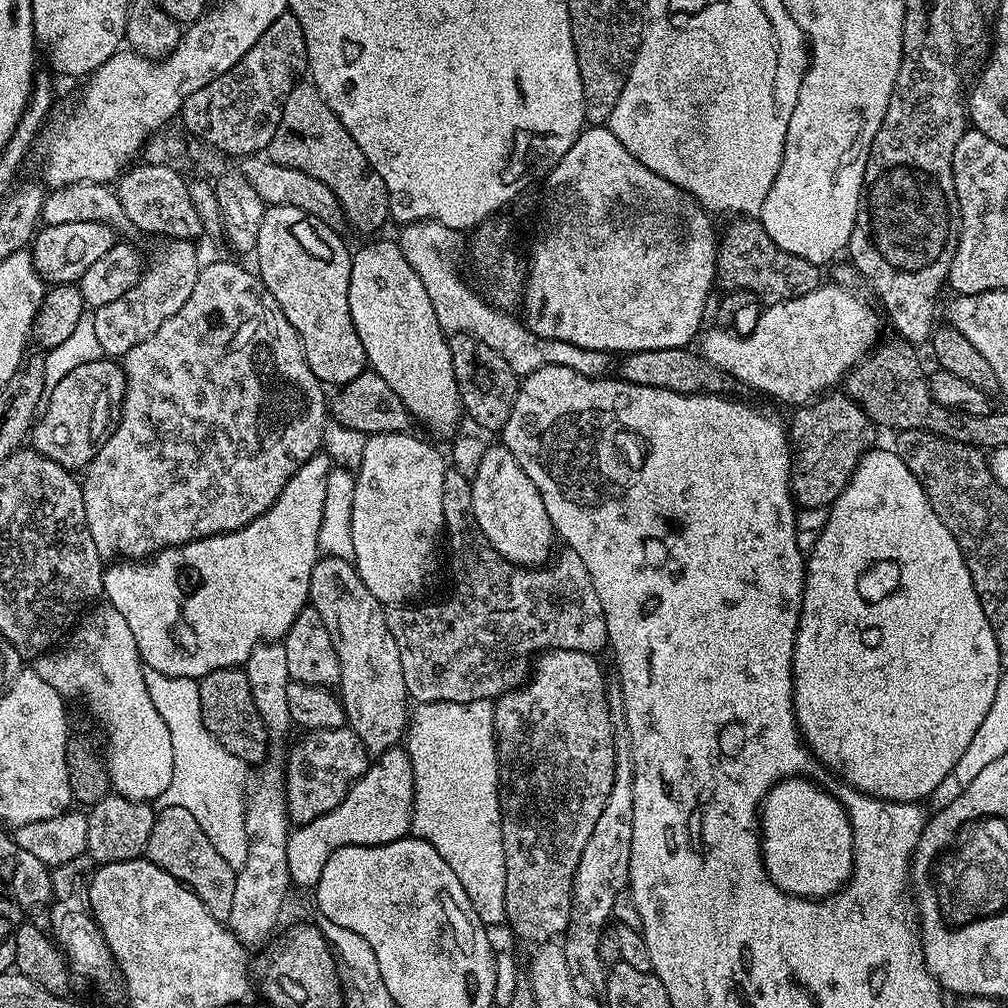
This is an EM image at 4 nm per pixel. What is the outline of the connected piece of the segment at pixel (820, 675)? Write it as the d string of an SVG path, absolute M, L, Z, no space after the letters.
M873 446L869 448L868 453L858 462L858 466L850 478L846 490L842 490L840 497L828 508L828 521L826 522L826 526L822 530L818 542L806 556L804 601L802 602L802 610L800 611L800 629L796 632L794 654L792 655L792 701L794 702L794 710L796 711L796 726L800 729L801 737L808 751L815 754L816 759L821 760L824 763L824 767L828 771L836 773L845 784L851 784L852 787L857 788L859 792L864 792L867 796L876 796L880 800L893 800L894 802L902 802L903 804L924 802L924 799L944 779L947 778L948 780L953 775L959 758L965 753L966 746L970 745L970 742L973 741L974 734L978 731L978 726L982 725L983 718L990 711L991 703L994 702L995 691L998 690L1001 673L998 642L994 638L994 630L986 618L986 610L982 610L982 602L978 602L978 594L974 590L974 582L970 578L970 570L966 566L964 555L954 538L954 534L950 534L950 530L940 521L938 514L934 514L934 510L928 501L928 495L922 490L918 478L914 478L914 474L910 474L910 466L906 466L906 462L902 462L899 454L891 447L879 448L879 446Z

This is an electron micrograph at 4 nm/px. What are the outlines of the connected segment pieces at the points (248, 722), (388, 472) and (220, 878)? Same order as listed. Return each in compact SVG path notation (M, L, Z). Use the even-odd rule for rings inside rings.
M243 667L214 670L199 677L198 683L200 713L210 734L214 734L216 741L226 746L230 754L243 760L245 765L259 765L269 755L268 731L264 728L264 719L258 714L258 706L254 706L254 694L250 694L250 682Z
M411 431L407 432L377 432L368 436L366 450L362 450L362 462L360 467L355 469L356 485L354 486L354 510L350 514L350 530L354 534L354 554L352 563L356 565L356 573L366 582L366 590L374 594L380 603L385 606L400 606L409 599L408 584L420 584L428 576L428 571L432 568L432 559L436 556L436 543L441 543L444 527L444 511L442 510L442 482L446 471L446 460L440 457L440 452L432 444L427 444L424 440L412 436Z
M163 806L156 812L154 830L150 830L148 839L146 858L154 866L166 870L166 874L170 874L178 883L186 885L204 903L206 910L210 910L210 914L214 914L216 920L227 921L230 906L234 902L234 882L237 869L232 868L230 862L226 862L226 858L222 858L222 854L218 854L214 842L210 842L210 838L206 838L206 833L202 831L202 826L198 826L198 821L194 819L194 814L190 814L190 810L186 810L182 806Z

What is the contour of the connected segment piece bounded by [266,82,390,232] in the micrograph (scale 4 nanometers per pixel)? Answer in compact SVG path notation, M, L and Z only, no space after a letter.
M311 82L292 85L286 102L282 105L282 118L274 138L266 149L267 159L321 180L332 188L338 198L344 219L360 232L376 232L384 223L389 223L388 195L382 178L366 162L366 154L358 150L358 142L350 138L346 126L338 122L334 110L326 106L322 94Z

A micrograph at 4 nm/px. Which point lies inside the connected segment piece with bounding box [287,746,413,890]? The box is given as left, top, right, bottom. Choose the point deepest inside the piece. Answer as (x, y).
(377, 810)

